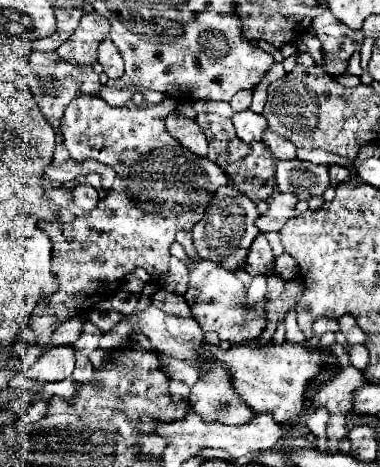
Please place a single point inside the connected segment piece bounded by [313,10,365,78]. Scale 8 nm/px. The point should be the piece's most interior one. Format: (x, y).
(339, 43)

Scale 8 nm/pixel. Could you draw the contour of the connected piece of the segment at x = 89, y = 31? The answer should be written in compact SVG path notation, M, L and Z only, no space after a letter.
M97 12L83 14L77 30L71 34L67 42L63 42L57 54L63 60L71 60L75 64L95 64L97 48L109 36L109 20L99 16Z

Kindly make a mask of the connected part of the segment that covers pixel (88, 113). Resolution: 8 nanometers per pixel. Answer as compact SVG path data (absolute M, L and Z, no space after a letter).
M99 94L77 96L67 106L61 120L61 130L69 154L75 160L93 158L113 166L117 172L117 182L107 196L99 200L97 208L83 218L75 218L75 222L65 226L63 222L39 222L39 228L53 242L53 268L59 276L75 272L75 282L115 284L135 268L143 268L154 281L159 281L157 278L169 269L169 248L173 244L173 236L179 230L191 232L189 224L197 224L201 220L215 190L227 184L227 176L215 162L195 156L167 132L165 118L171 108L175 108L175 100L171 98L165 98L159 104L143 102L135 106L133 102L127 102L123 106L109 106Z

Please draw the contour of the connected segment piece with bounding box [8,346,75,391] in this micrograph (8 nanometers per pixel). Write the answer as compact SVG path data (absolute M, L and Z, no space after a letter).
M53 346L37 360L23 376L17 373L9 382L9 387L34 391L49 382L61 382L71 378L75 367L73 346Z

